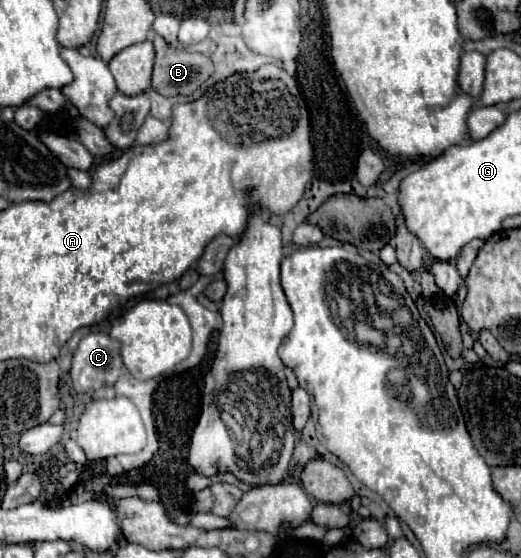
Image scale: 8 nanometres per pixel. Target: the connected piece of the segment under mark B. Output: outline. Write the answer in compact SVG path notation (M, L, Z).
M153 36L153 44L155 44L155 66L153 66L153 90L159 92L161 96L187 96L193 98L193 94L199 90L199 86L203 86L215 72L215 66L211 62L209 56L199 54L199 52L187 52L187 50L177 50L171 48L163 38Z

